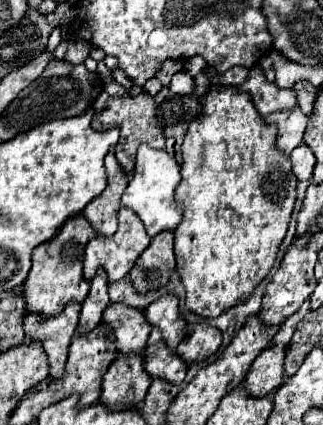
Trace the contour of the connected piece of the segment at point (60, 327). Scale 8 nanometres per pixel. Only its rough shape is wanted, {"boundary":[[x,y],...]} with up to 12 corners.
{"boundary":[[81,304],[57,316],[25,316],[25,334],[43,342],[51,378],[65,370]]}

